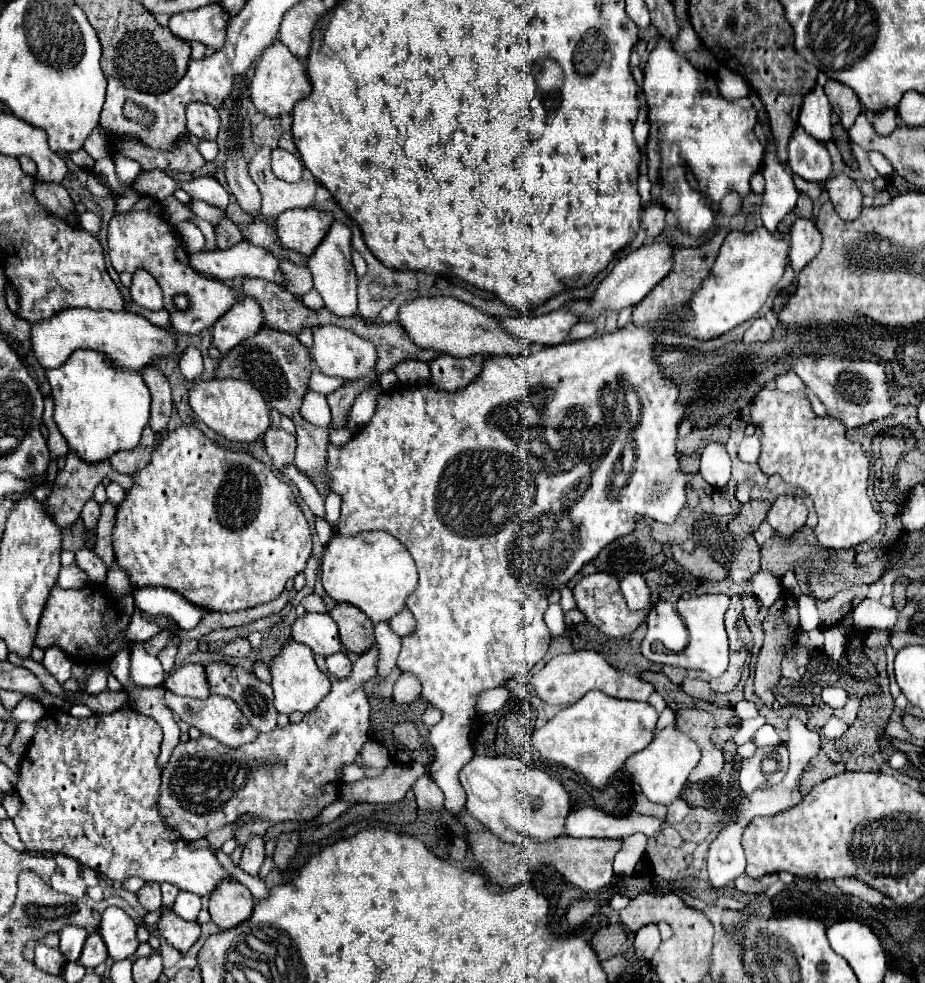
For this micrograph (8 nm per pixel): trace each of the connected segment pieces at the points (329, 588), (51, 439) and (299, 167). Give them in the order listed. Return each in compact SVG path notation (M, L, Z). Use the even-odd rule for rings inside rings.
M362 531L356 535L332 533L322 555L322 585L336 603L350 603L364 611L372 623L390 621L416 587L416 565L406 547L388 531Z
M52 429L48 435L48 447L50 447L50 455L52 457L62 457L68 453L68 443L66 439L58 433L58 429Z
M278 147L278 149L272 151L272 171L280 179L294 183L294 181L300 181L302 179L304 165L302 165L302 161L296 155L292 155L286 149L280 149Z

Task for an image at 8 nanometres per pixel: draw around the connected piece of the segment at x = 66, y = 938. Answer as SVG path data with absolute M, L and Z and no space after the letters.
M64 927L60 931L60 953L70 961L70 963L76 963L78 957L80 957L80 951L82 951L82 945L88 937L88 931L86 929L80 929L80 927Z

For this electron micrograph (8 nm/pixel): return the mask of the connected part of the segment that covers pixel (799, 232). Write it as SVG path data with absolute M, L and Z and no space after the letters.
M796 219L790 231L790 267L798 273L822 247L822 233L810 219Z

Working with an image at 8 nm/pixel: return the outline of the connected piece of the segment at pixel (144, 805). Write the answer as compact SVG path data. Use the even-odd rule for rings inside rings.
M120 707L114 713L96 713L88 719L76 719L70 713L54 711L36 721L36 731L24 755L24 781L20 785L20 811L12 819L28 851L62 853L90 867L110 881L140 877L154 883L172 883L180 891L210 895L216 883L230 877L210 849L194 849L174 827L166 825L158 809L160 777L158 755L162 745L162 727L132 707Z

